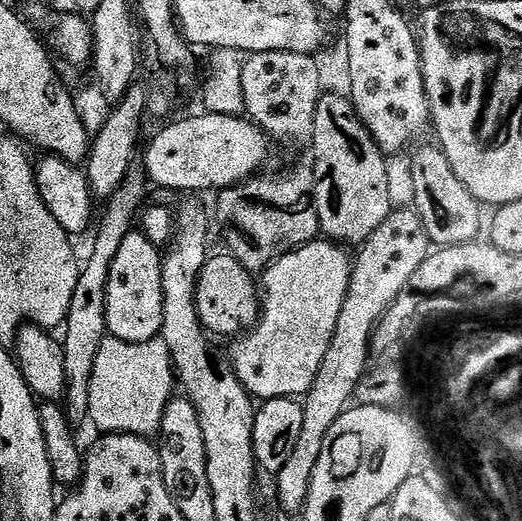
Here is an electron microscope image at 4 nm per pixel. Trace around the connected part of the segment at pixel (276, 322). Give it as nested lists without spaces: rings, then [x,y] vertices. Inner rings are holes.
[[[316,241],[296,248],[275,260],[262,272],[259,322],[242,340],[244,343],[236,349],[233,360],[235,376],[239,378],[244,390],[256,400],[270,401],[306,396],[318,370],[321,369],[321,363],[325,360],[325,353],[333,341],[334,329],[337,328],[337,319],[342,306],[345,305],[353,263],[337,248],[340,246],[331,241],[323,242]]]

